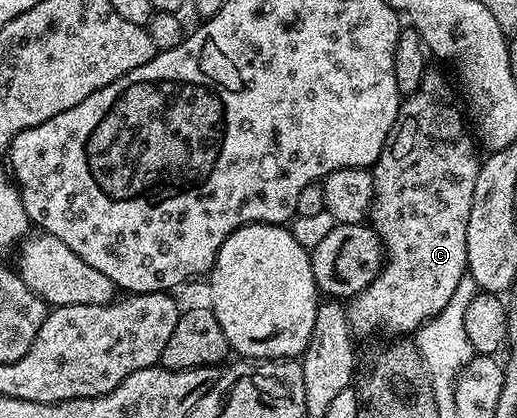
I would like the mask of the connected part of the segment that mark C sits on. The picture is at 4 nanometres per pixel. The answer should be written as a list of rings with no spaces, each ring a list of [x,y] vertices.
[[[429,79],[427,81],[427,84],[425,87],[421,88],[419,92],[415,92],[413,96],[407,97],[401,103],[400,105],[400,113],[398,114],[398,118],[396,119],[396,125],[392,127],[390,130],[390,134],[386,138],[386,142],[382,146],[382,154],[379,156],[378,159],[376,159],[375,164],[372,165],[370,171],[372,174],[372,177],[374,178],[374,194],[376,197],[372,200],[372,211],[370,213],[370,226],[372,229],[375,230],[376,233],[380,235],[380,243],[384,246],[384,264],[380,267],[380,272],[378,275],[374,278],[374,282],[370,282],[370,286],[366,286],[358,295],[351,297],[347,301],[346,304],[346,311],[348,313],[348,325],[352,327],[353,333],[357,337],[360,336],[388,336],[384,338],[404,338],[407,337],[409,334],[415,334],[419,332],[420,327],[423,326],[424,323],[427,322],[427,320],[430,320],[434,318],[437,314],[440,313],[442,310],[442,306],[446,306],[446,302],[450,302],[450,298],[454,298],[454,290],[458,290],[458,282],[462,282],[462,278],[465,276],[465,274],[468,271],[468,262],[467,262],[467,242],[466,242],[466,236],[467,236],[467,227],[469,225],[470,221],[470,206],[474,206],[474,182],[478,178],[478,170],[480,169],[481,163],[482,163],[482,156],[481,153],[476,153],[476,148],[478,149],[477,141],[474,139],[473,133],[470,131],[469,125],[468,128],[466,125],[464,125],[464,116],[465,113],[462,111],[460,113],[460,108],[456,104],[443,104],[443,100],[446,99],[448,96],[448,88],[446,85],[443,84],[440,80],[432,80]]]

